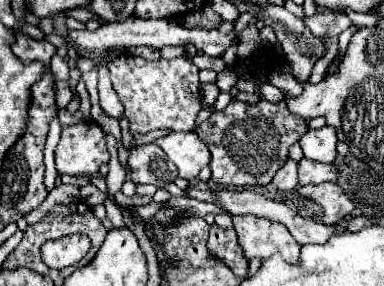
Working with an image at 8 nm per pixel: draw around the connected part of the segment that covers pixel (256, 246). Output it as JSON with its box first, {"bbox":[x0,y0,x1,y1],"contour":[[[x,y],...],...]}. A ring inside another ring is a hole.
{"bbox":[232,215,300,263],"contour":[[[236,215],[232,217],[232,221],[234,231],[238,235],[238,243],[248,259],[266,259],[274,253],[280,253],[288,263],[298,261],[300,245],[286,229],[286,225],[254,215]]]}

